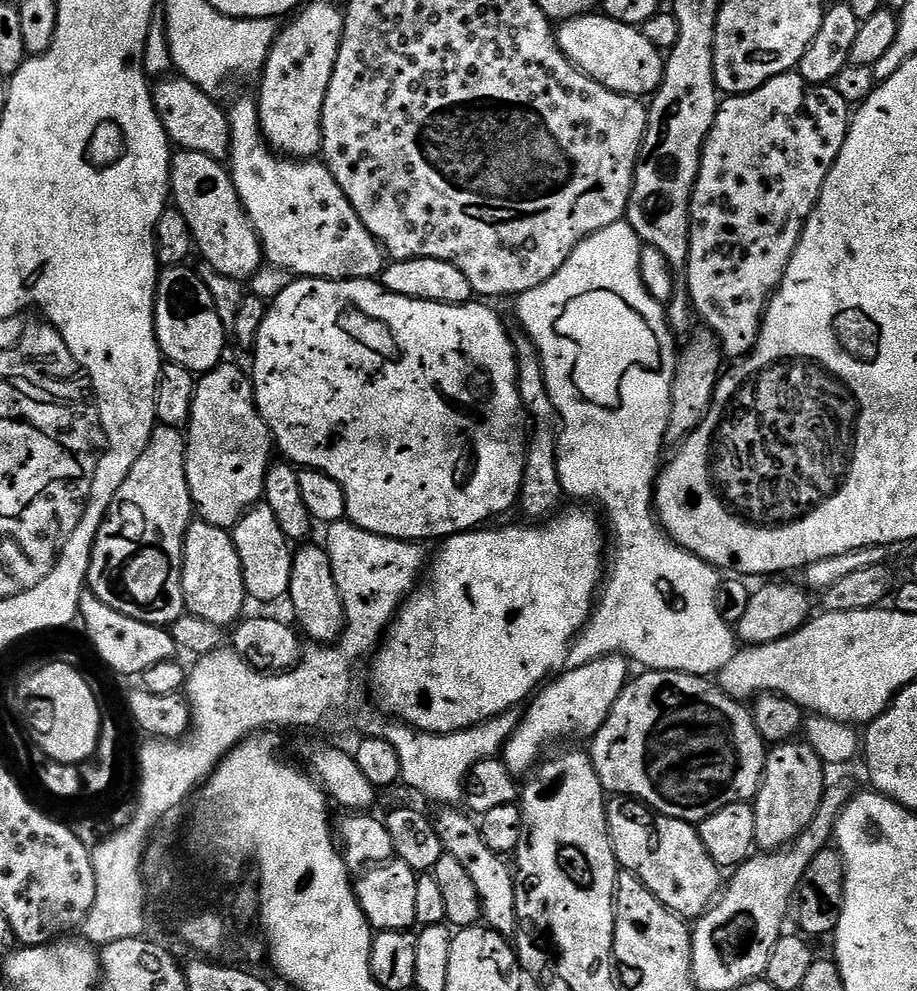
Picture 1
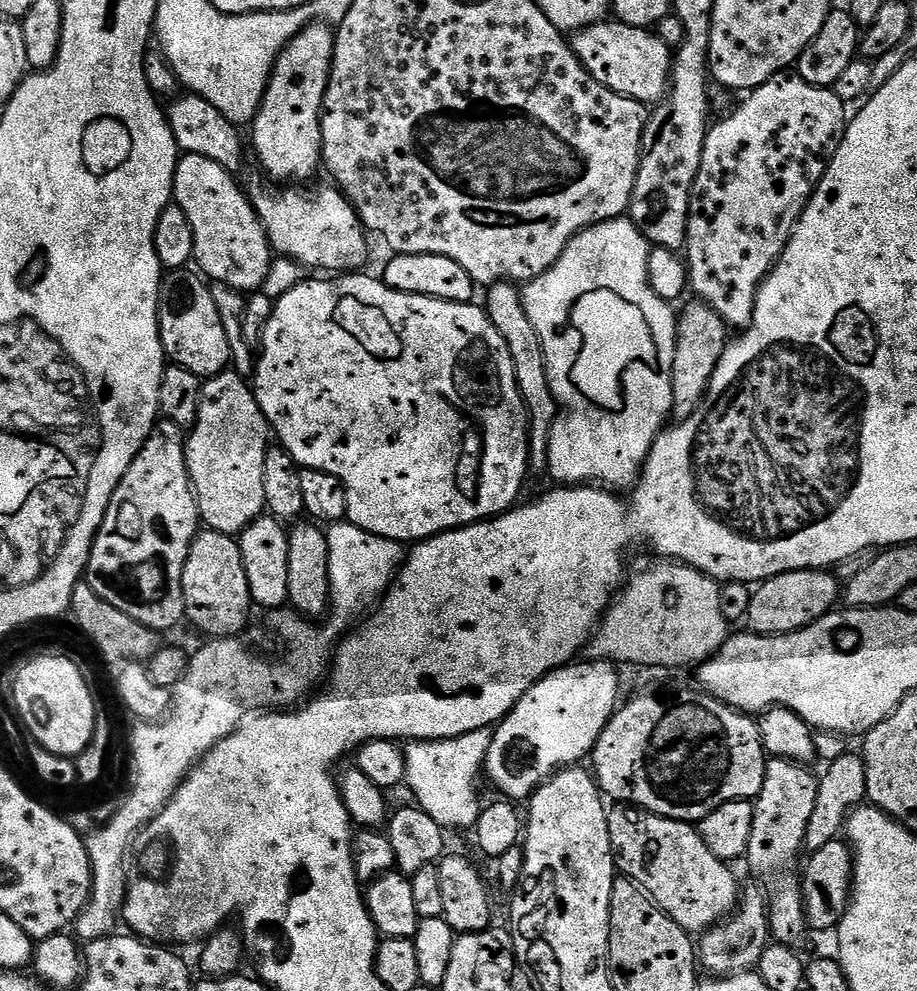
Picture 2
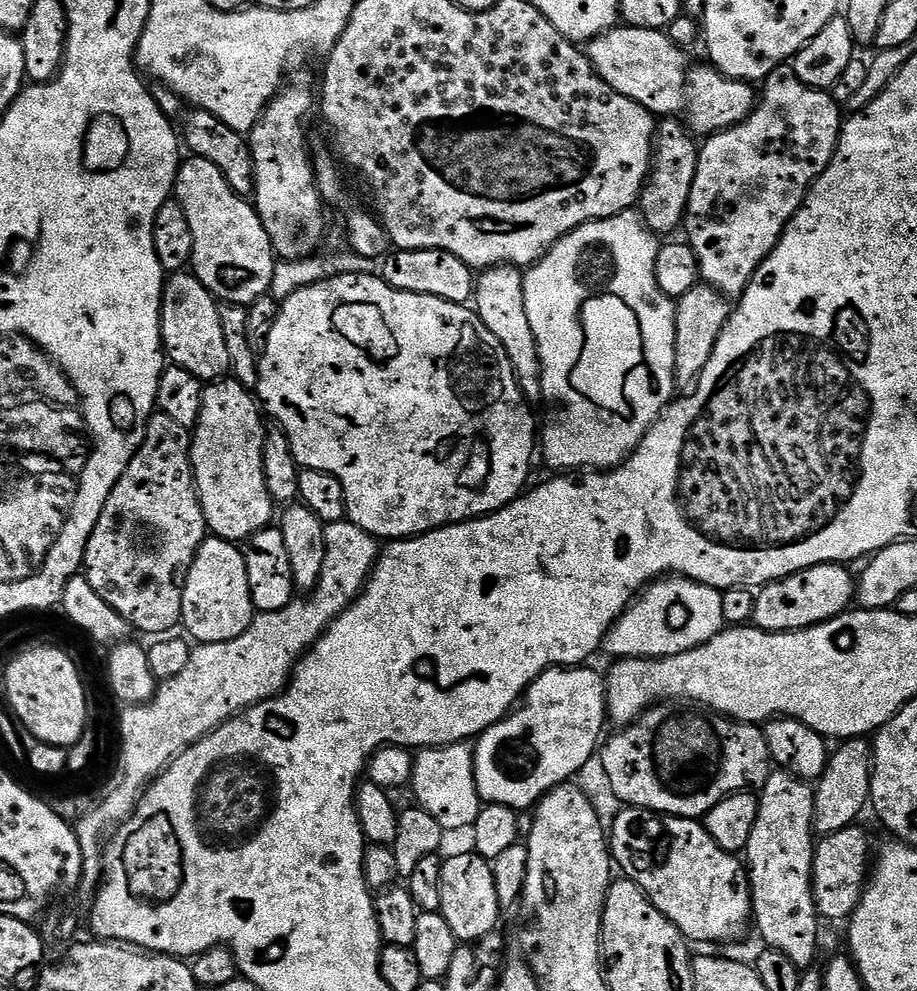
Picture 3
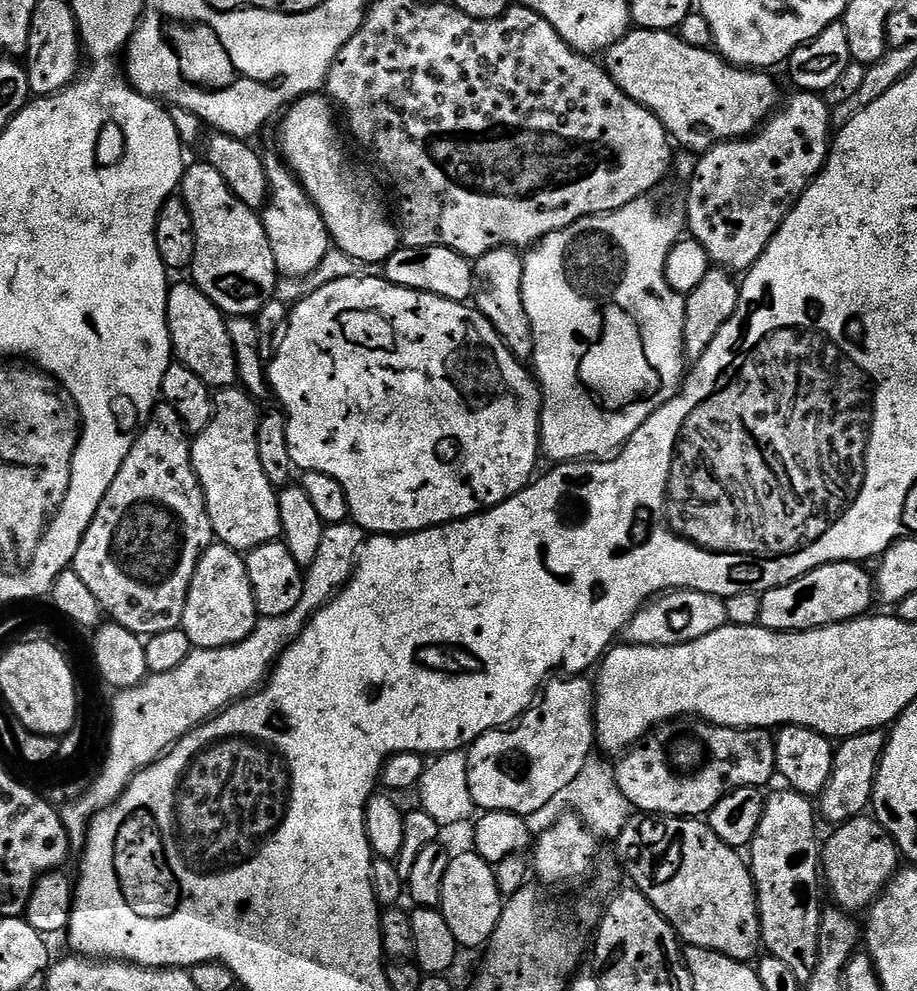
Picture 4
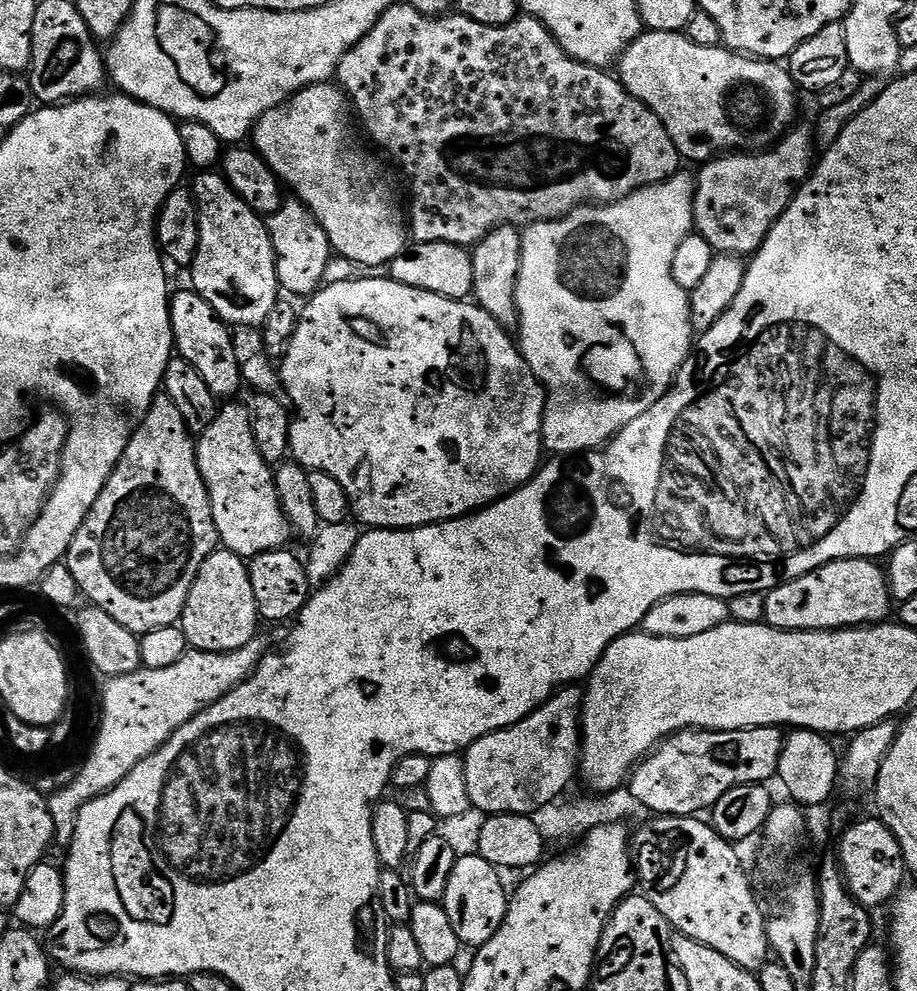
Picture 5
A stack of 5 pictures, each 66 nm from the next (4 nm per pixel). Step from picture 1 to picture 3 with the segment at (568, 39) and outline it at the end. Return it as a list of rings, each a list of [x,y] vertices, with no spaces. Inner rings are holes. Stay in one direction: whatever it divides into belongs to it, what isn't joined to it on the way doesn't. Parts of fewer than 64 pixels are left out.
[[[617,26],[601,36],[587,41],[586,55],[594,66],[594,70],[618,94],[638,102],[647,110],[660,118],[676,118],[681,116],[689,132],[696,138],[715,136],[728,128],[735,128],[749,116],[758,103],[758,92],[751,83],[742,80],[731,80],[723,76],[711,66],[691,68],[688,65],[685,49],[674,46],[674,42],[663,31],[655,32],[645,28],[629,28]]]

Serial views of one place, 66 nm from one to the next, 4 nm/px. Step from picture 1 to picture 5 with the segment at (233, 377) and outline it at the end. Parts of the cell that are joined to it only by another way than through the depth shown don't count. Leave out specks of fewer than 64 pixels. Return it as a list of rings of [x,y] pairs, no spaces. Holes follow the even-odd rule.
[[[240,402],[225,403],[228,405],[217,411],[208,429],[199,433],[196,461],[208,487],[220,544],[236,556],[251,558],[284,548],[294,533],[276,493],[273,469],[264,461],[262,454],[258,454],[247,407],[236,403]]]

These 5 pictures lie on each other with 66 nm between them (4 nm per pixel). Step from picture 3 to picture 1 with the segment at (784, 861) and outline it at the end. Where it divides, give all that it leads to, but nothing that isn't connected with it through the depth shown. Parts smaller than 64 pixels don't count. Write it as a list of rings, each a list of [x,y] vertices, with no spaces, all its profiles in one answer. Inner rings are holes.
[[[806,742],[775,745],[764,762],[764,780],[756,793],[754,807],[754,834],[756,848],[775,850],[788,844],[802,830],[810,826],[814,814],[824,797],[826,765]]]

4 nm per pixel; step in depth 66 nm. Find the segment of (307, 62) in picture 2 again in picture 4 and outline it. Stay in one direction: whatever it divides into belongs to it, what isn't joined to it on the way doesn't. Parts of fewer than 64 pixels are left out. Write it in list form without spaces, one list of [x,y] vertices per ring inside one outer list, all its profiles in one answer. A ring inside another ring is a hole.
[[[265,151],[263,158],[268,179],[268,206],[263,209],[262,219],[266,238],[270,238],[270,250],[274,254],[276,270],[281,277],[302,278],[310,274],[310,270],[315,270],[322,258],[326,258],[330,247],[328,227],[306,190],[300,185],[300,179],[285,164],[279,151]]]

